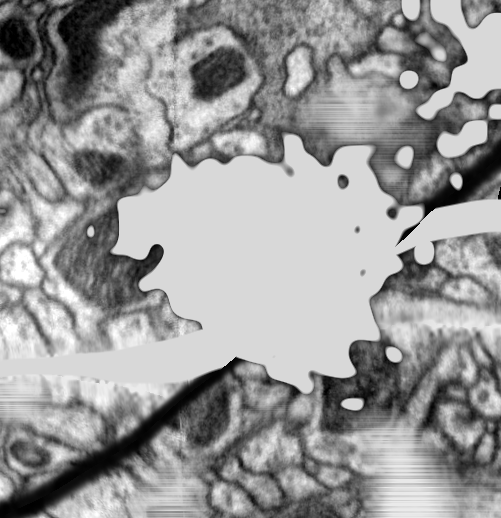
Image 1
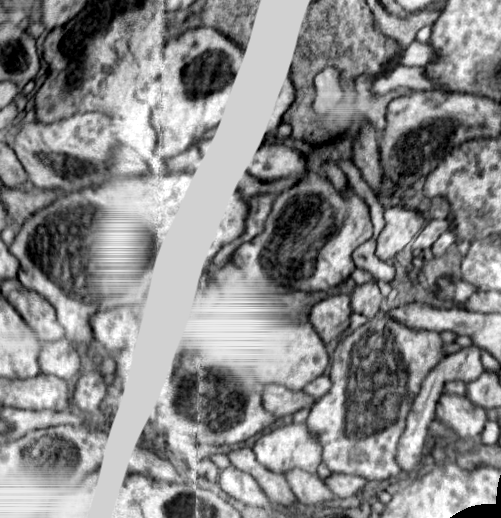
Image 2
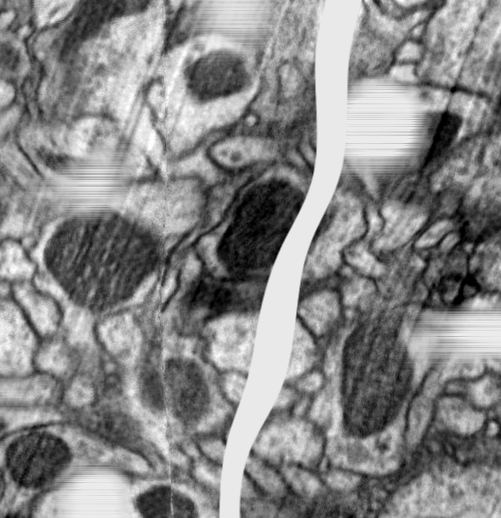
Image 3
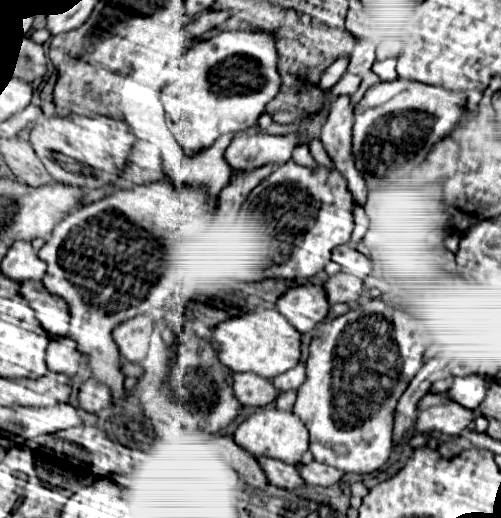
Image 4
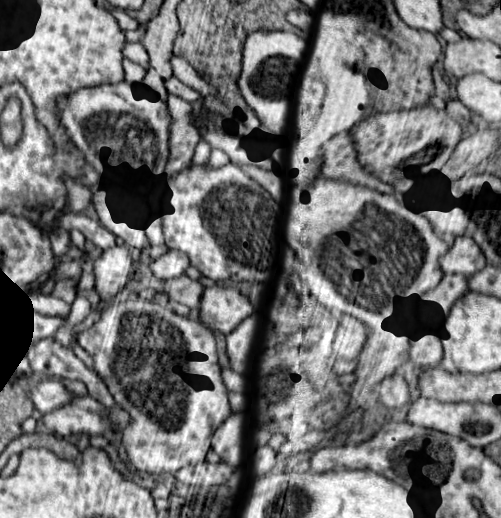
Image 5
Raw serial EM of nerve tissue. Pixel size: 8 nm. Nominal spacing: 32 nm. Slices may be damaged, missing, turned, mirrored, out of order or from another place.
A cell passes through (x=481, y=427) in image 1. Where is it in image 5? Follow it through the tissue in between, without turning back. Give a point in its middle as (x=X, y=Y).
(x=82, y=417)

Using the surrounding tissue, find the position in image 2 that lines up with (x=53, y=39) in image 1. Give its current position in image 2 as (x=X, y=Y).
(x=51, y=56)

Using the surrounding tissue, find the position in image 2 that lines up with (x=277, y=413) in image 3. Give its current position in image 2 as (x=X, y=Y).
(x=281, y=416)

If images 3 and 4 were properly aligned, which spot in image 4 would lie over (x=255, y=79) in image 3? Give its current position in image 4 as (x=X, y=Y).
(x=270, y=82)

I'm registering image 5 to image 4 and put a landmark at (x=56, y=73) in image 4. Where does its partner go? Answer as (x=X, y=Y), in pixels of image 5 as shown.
(x=431, y=70)

